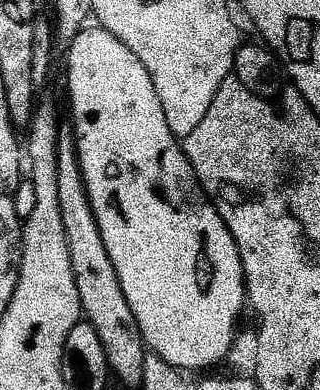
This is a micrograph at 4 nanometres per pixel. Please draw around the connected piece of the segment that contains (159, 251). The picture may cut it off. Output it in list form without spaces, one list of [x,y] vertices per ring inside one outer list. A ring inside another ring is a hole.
[[[87,27],[78,32],[70,42],[71,50],[67,53],[67,93],[71,96],[71,117],[75,120],[73,132],[75,147],[79,151],[79,166],[83,172],[93,215],[97,219],[97,227],[101,231],[101,239],[105,239],[105,251],[109,251],[109,259],[113,259],[113,267],[121,283],[121,291],[125,291],[125,299],[137,319],[137,327],[143,336],[144,346],[154,356],[165,359],[165,363],[169,363],[177,370],[207,369],[210,365],[225,360],[231,344],[235,341],[235,324],[239,321],[239,312],[245,309],[243,254],[233,239],[231,227],[223,222],[219,210],[212,204],[207,194],[203,190],[195,193],[200,182],[195,177],[194,169],[183,152],[180,138],[175,137],[173,131],[169,131],[169,123],[165,119],[157,91],[153,87],[153,79],[149,71],[145,71],[141,59],[137,59],[137,55],[133,55],[133,51],[129,51],[129,47],[125,47],[125,43],[121,43],[121,39],[117,39],[108,29],[91,28]]]

